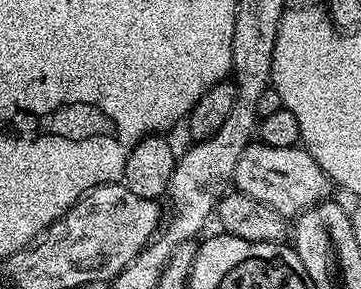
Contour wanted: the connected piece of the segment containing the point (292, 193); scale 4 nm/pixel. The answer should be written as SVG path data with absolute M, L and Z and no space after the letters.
M261 140L251 141L236 160L236 168L232 179L233 185L238 185L237 193L245 196L251 203L259 201L266 204L286 220L297 219L308 208L327 197L332 190L332 183L320 168L310 153L304 148L272 148Z

